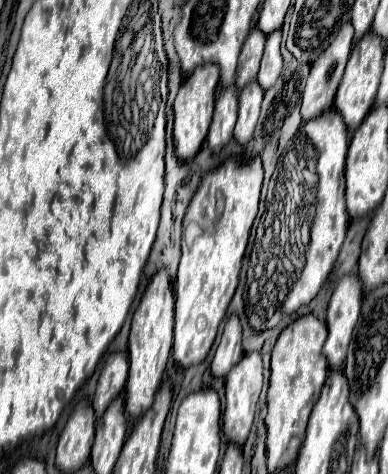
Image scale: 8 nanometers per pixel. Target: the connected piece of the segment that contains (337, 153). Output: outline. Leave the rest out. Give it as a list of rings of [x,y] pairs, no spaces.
[[[328,110],[328,112],[320,114],[318,118],[312,118],[310,122],[306,122],[302,126],[302,132],[312,140],[312,144],[316,146],[316,150],[320,154],[318,168],[316,168],[320,182],[318,182],[316,214],[312,220],[312,238],[310,238],[310,246],[306,252],[306,266],[282,304],[282,314],[286,312],[284,316],[296,312],[300,306],[308,304],[320,292],[322,284],[326,282],[326,278],[338,258],[340,246],[344,242],[344,236],[346,236],[346,230],[350,224],[350,216],[348,216],[346,204],[344,204],[344,162],[346,162],[346,152],[348,152],[348,132],[346,132],[344,120],[340,118],[340,114],[336,110]]]

